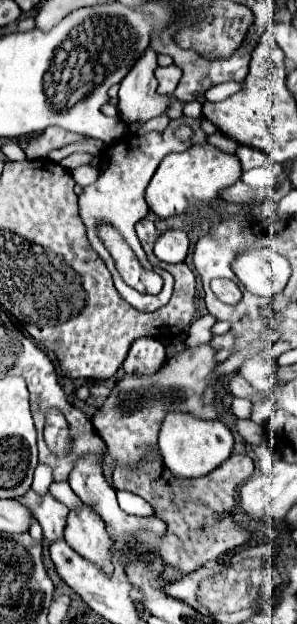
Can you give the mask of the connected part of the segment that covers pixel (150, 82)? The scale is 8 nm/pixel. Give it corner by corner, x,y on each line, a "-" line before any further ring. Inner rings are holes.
152,47
142,53
142,57
134,63
130,73
120,83
120,101
118,101
118,113
126,123
144,123
152,117
158,117
164,113
170,97
156,93
156,51

